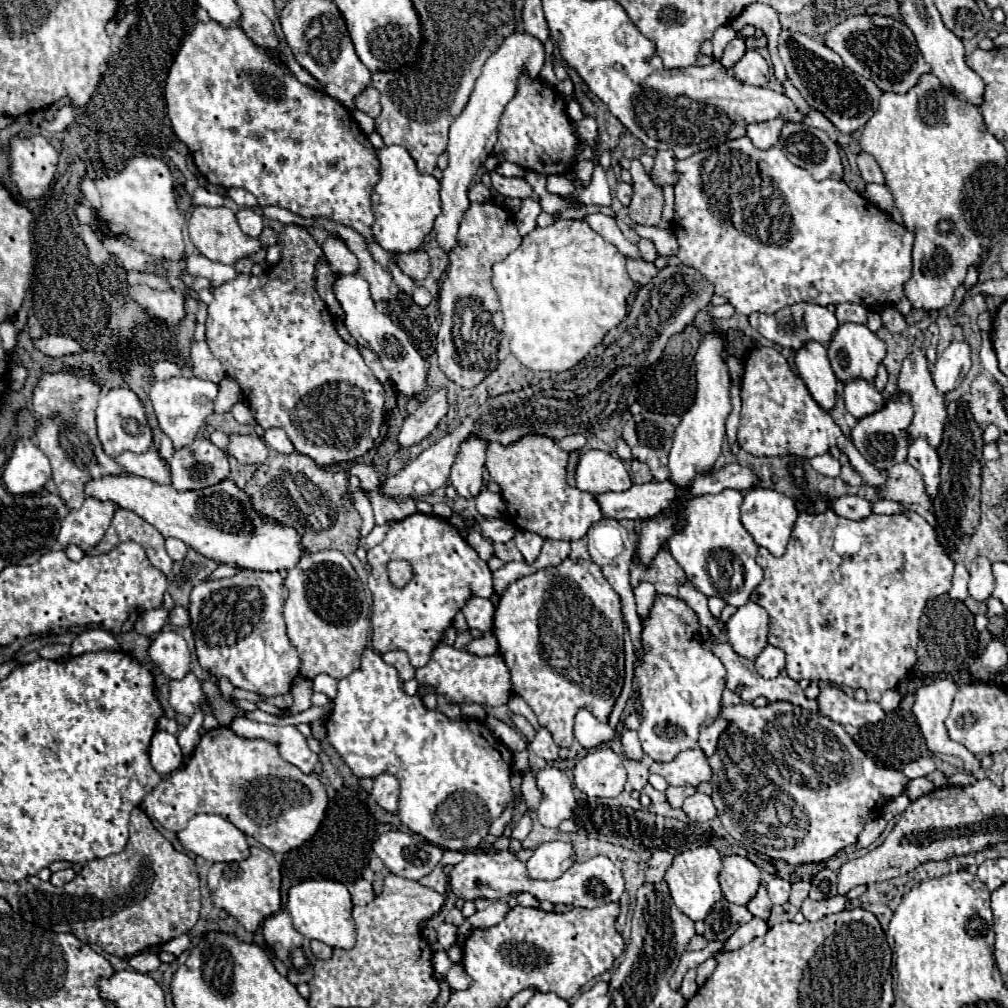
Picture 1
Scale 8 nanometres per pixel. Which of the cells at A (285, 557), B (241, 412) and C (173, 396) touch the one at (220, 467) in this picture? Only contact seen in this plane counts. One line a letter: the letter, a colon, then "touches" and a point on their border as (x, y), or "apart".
A: touches (197, 489)
B: apart
C: touches (187, 444)

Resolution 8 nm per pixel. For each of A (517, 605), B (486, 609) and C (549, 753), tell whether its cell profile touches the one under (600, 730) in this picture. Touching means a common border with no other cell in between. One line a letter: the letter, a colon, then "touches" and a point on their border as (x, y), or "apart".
A: touches (591, 713)
B: apart
C: apart

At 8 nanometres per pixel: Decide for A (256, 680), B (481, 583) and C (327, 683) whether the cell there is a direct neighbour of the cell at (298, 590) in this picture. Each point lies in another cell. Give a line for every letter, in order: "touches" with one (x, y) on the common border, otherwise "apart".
A: touches (285, 625)
B: touches (370, 623)
C: touches (326, 674)

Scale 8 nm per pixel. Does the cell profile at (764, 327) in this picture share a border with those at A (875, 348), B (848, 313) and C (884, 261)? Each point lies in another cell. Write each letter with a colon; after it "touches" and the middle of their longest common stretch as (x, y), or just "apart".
A: touches (832, 335)
B: touches (836, 318)
C: touches (788, 305)

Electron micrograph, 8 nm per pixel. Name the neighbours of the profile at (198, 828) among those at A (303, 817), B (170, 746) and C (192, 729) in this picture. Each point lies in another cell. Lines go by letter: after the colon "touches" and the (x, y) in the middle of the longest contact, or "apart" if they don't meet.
A: touches (220, 816)
B: apart
C: apart

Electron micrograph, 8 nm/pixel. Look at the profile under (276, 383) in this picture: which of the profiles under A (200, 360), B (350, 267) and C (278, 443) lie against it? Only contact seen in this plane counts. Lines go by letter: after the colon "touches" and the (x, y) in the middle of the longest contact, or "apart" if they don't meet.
A: touches (215, 357)
B: touches (323, 251)
C: touches (286, 435)

